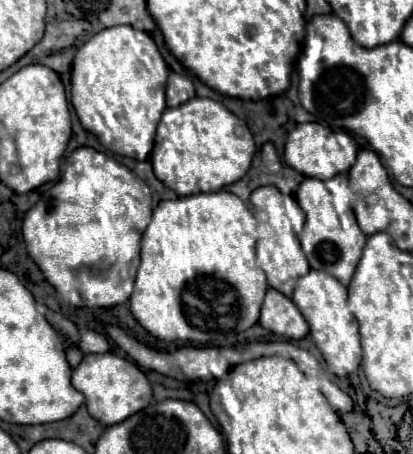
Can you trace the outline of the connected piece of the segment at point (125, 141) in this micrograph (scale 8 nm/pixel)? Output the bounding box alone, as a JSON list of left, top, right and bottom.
[71,25,169,161]

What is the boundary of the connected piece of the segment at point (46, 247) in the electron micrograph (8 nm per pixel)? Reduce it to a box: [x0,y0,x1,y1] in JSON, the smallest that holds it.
[23,147,151,307]

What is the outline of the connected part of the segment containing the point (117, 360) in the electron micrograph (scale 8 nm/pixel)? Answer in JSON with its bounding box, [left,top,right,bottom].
[71,353,153,425]

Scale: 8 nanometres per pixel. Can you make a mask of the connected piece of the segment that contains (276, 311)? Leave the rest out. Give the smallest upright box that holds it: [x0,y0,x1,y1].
[259,289,309,339]

